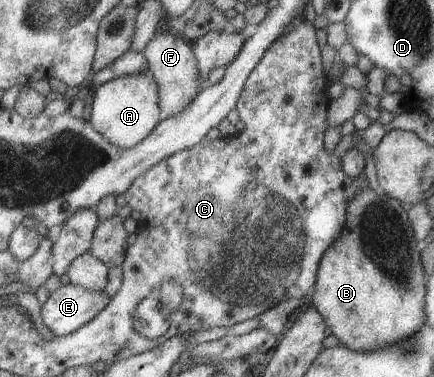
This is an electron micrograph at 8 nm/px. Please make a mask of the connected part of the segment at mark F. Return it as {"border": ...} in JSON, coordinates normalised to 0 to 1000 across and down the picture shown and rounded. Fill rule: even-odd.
{"border":[[[362,80],[329,125],[327,141],[339,162],[339,180],[348,186],[359,218],[371,310],[399,313],[403,302],[417,302],[426,281],[435,281],[435,271],[470,231],[454,196],[454,159],[440,114],[399,82],[369,85]]]}

